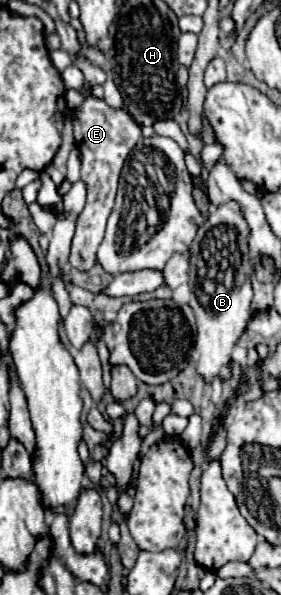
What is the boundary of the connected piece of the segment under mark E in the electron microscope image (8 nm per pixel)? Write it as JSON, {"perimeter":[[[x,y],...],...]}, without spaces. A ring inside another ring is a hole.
{"perimeter":[[[86,98],[84,104],[78,110],[74,110],[72,122],[76,146],[82,158],[82,180],[88,186],[88,200],[84,210],[76,218],[76,232],[72,238],[68,262],[72,268],[86,272],[96,264],[96,250],[104,240],[104,228],[114,206],[114,196],[124,160],[136,146],[136,142],[142,138],[142,132],[136,120],[126,110],[114,110],[104,100],[96,98]]]}

